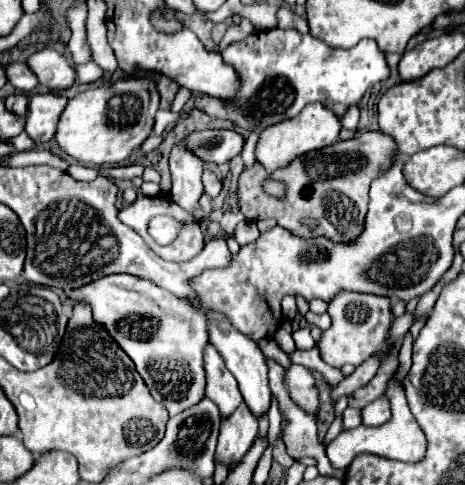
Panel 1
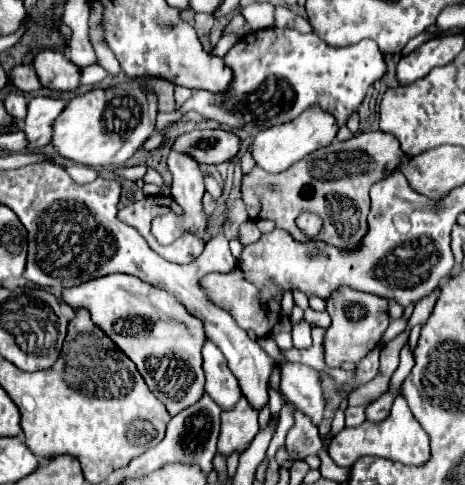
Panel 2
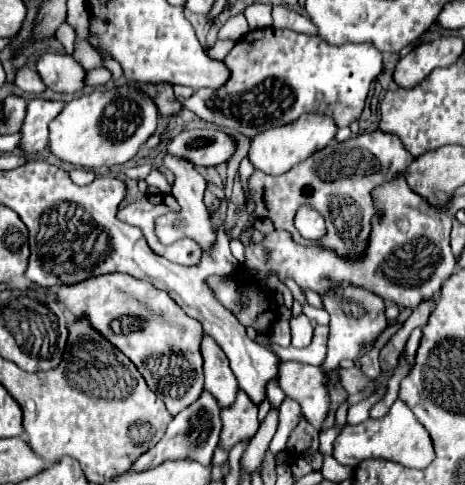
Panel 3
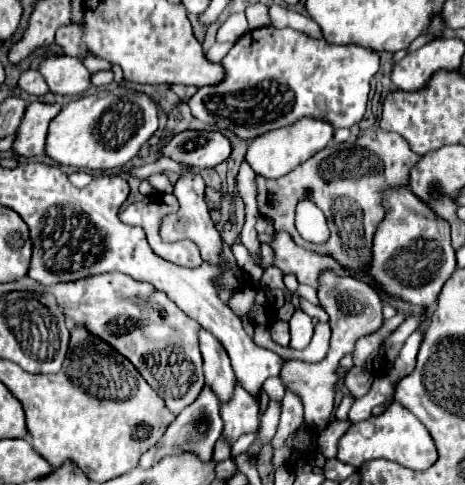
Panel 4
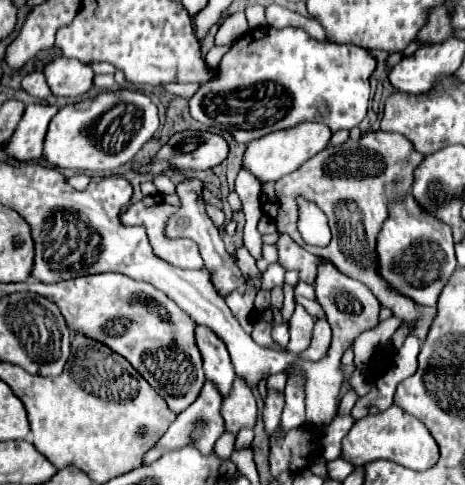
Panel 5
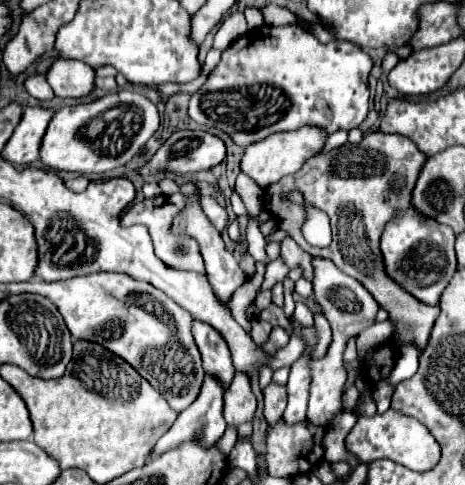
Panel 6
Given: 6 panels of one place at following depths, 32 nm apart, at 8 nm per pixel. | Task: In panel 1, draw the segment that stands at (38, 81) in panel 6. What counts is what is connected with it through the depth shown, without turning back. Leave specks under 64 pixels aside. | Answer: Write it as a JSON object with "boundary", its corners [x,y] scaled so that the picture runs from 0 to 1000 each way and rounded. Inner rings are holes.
{"boundary":[[[30,128],[13,140],[13,157],[17,157],[17,169],[47,186],[47,190],[65,190],[73,181],[82,181],[82,165],[77,165],[77,153],[52,132],[52,128]]]}

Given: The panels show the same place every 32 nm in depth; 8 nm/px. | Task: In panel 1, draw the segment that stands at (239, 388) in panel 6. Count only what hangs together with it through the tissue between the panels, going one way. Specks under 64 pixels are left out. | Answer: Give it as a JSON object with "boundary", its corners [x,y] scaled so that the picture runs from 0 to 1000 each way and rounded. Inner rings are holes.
{"boundary":[[[520,829],[490,866],[477,866],[473,899],[469,899],[469,924],[465,924],[465,948],[482,953],[486,961],[495,953],[516,953],[516,944],[538,928],[546,903],[555,895],[555,866],[533,849],[529,833]]]}

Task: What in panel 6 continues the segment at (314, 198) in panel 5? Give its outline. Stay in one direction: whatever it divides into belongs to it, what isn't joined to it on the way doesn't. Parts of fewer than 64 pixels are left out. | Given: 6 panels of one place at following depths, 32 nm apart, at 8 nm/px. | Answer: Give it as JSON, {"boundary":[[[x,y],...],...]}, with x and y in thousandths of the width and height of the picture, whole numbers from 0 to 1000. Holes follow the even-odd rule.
{"boundary":[[[796,272],[783,280],[774,297],[740,297],[705,318],[671,322],[637,359],[606,367],[598,379],[572,388],[568,425],[598,449],[602,470],[619,478],[641,507],[649,507],[671,528],[692,528],[714,536],[735,561],[766,573],[791,602],[800,602],[804,619],[834,643],[834,660],[847,672],[847,689],[809,718],[796,718],[778,738],[787,759],[787,779],[796,788],[830,784],[852,751],[852,730],[873,709],[890,709],[903,726],[920,709],[920,693],[929,685],[929,668],[946,647],[942,631],[920,631],[895,619],[882,602],[869,602],[834,565],[826,565],[826,536],[817,520],[817,487],[834,454],[852,445],[852,437],[873,437],[886,412],[886,388],[899,371],[903,346],[920,322],[895,305],[886,289],[860,276],[822,276]],[[624,392],[654,396],[654,421],[667,421],[710,445],[714,458],[714,503],[705,511],[675,511],[649,487],[649,462],[658,454],[658,437],[649,421],[628,421],[611,408]]]}

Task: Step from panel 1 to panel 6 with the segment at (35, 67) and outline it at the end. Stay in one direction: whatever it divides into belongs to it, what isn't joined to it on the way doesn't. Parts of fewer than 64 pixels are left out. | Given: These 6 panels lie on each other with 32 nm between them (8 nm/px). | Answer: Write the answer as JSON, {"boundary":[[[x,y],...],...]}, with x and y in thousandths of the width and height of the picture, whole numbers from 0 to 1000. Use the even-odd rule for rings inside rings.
{"boundary":[[[125,120],[103,144],[99,161],[116,194],[129,202],[176,202],[176,198],[189,198],[206,181],[202,140],[172,124]]]}

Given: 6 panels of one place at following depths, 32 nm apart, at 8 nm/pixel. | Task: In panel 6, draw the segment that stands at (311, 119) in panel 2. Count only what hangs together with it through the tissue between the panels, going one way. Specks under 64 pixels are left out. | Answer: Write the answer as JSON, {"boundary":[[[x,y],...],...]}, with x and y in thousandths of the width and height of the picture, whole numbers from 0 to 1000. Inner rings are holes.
{"boundary":[[[667,260],[645,264],[637,272],[585,276],[585,280],[576,280],[576,285],[568,285],[568,289],[559,289],[559,293],[529,305],[529,313],[520,322],[520,334],[516,334],[516,346],[559,388],[576,388],[581,379],[594,379],[611,363],[641,355],[662,326],[671,326],[680,313],[688,313],[688,305],[697,301],[697,289],[705,285],[697,276],[701,276],[697,268],[688,272],[688,264],[667,264]]]}

